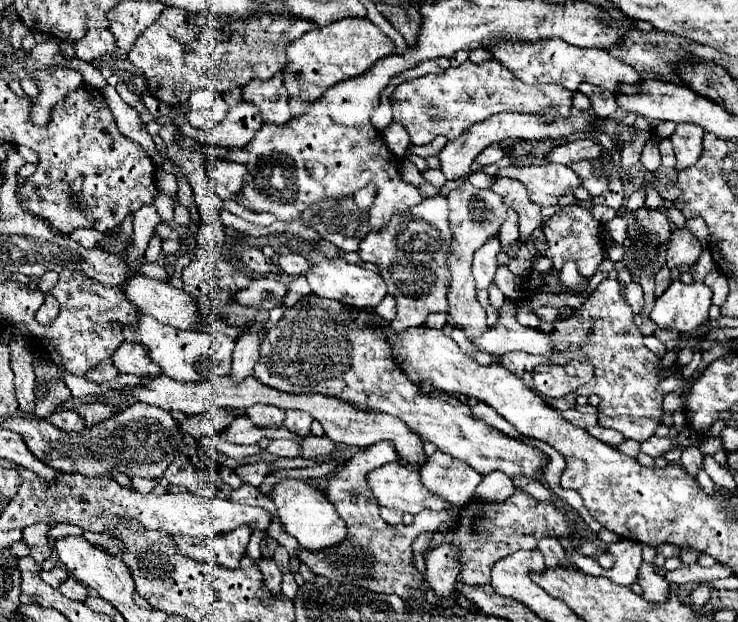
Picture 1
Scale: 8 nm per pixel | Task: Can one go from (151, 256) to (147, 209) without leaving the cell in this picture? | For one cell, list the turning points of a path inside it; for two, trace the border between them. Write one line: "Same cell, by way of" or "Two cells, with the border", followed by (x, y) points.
Two cells, with the border (142, 261), (143, 257), (145, 256), (145, 251), (148, 247), (148, 243), (150, 242), (152, 236), (154, 236), (155, 234)

